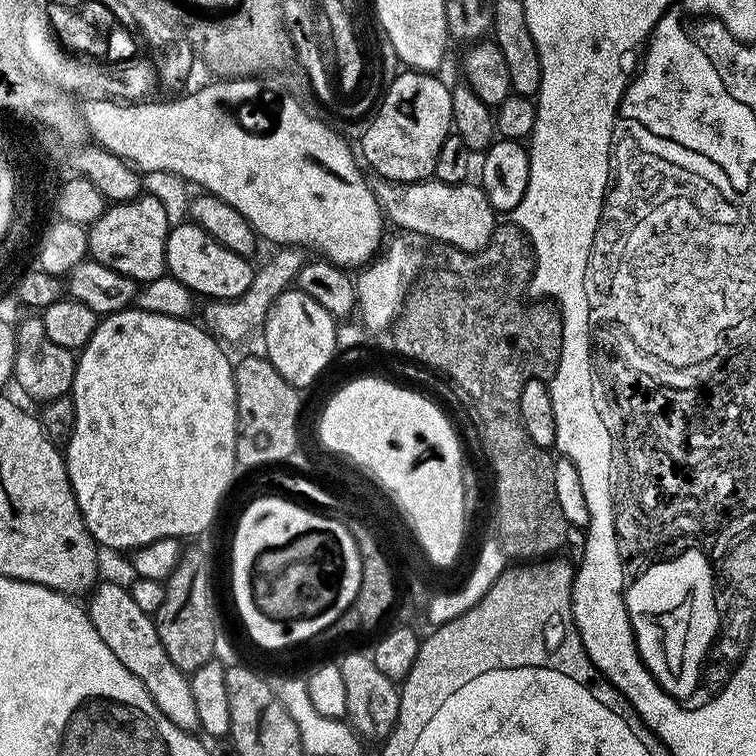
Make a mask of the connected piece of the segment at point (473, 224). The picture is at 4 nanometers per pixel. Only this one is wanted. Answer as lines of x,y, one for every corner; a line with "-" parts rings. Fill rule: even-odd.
376,178
371,181
371,186
389,225
397,224
408,232
441,240
441,245
450,248
480,252
488,245
498,227
498,213
490,206
484,189
476,182
447,184
429,178
418,184
395,184
393,180

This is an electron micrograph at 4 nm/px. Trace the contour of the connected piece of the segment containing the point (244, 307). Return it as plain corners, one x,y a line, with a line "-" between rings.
283,245
276,250
276,254
268,261
266,261
260,268
253,273
250,286
242,296
234,300
217,300
209,301
209,304
204,310
205,325
223,341
238,342
244,339
250,332
256,331
263,325
265,318
268,316
269,310
272,308
274,301
299,277
300,270
308,261
307,251
299,245

